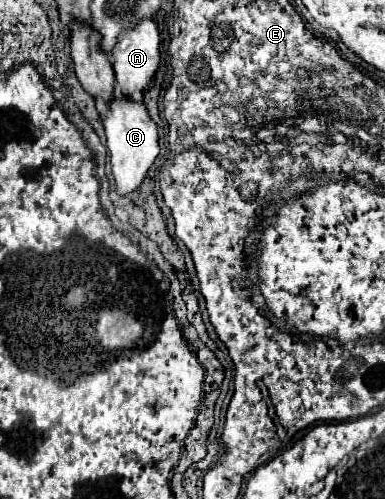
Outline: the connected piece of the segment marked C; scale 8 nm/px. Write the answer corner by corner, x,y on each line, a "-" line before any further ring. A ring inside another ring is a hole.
116,92
112,104
108,106
108,114
104,118
104,128
106,128
106,136
108,136
106,146
110,150
110,162
112,162
112,174
116,180
116,192
120,196
128,196
140,188
150,166
154,164
156,156
160,154
156,124
150,120
142,102
124,100
124,96
120,96

